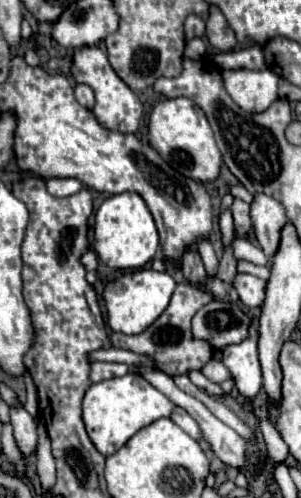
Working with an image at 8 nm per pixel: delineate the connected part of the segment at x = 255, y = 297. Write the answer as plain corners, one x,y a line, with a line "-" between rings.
238,274
236,280
234,280
234,288
236,288
244,306
248,306
248,308
262,306
264,288
266,288
264,280
260,280
256,276
250,276
250,274

